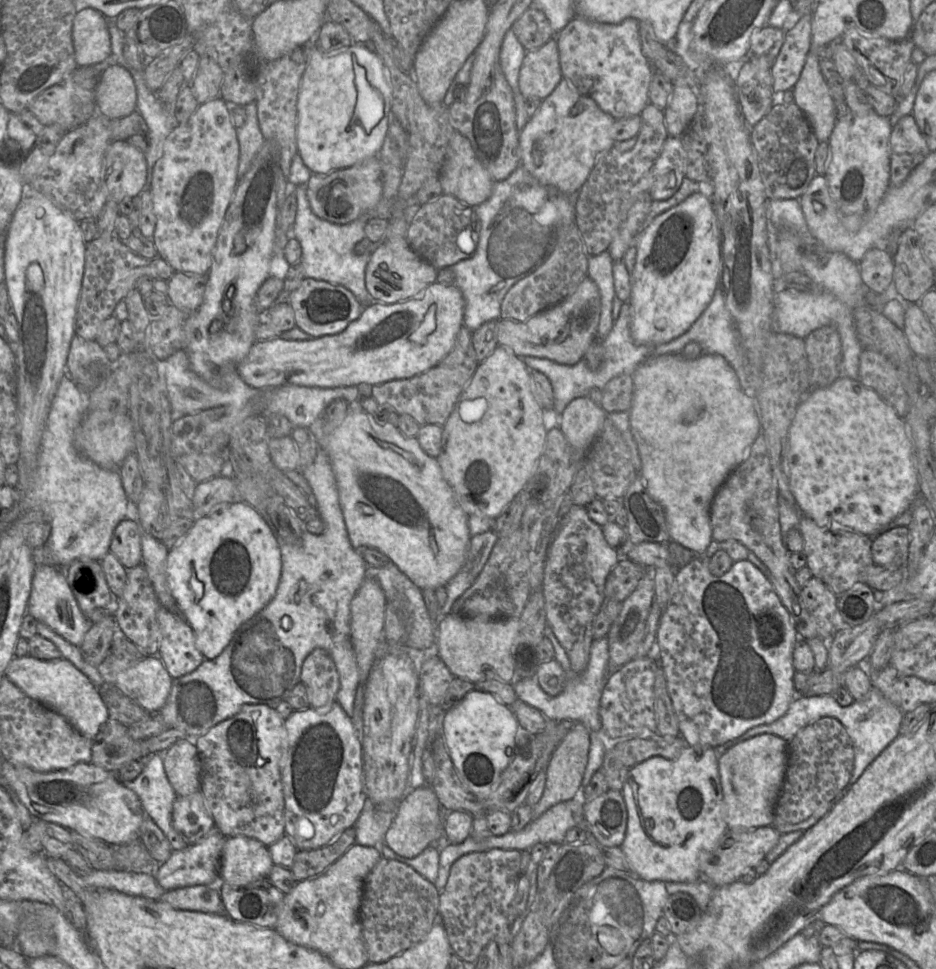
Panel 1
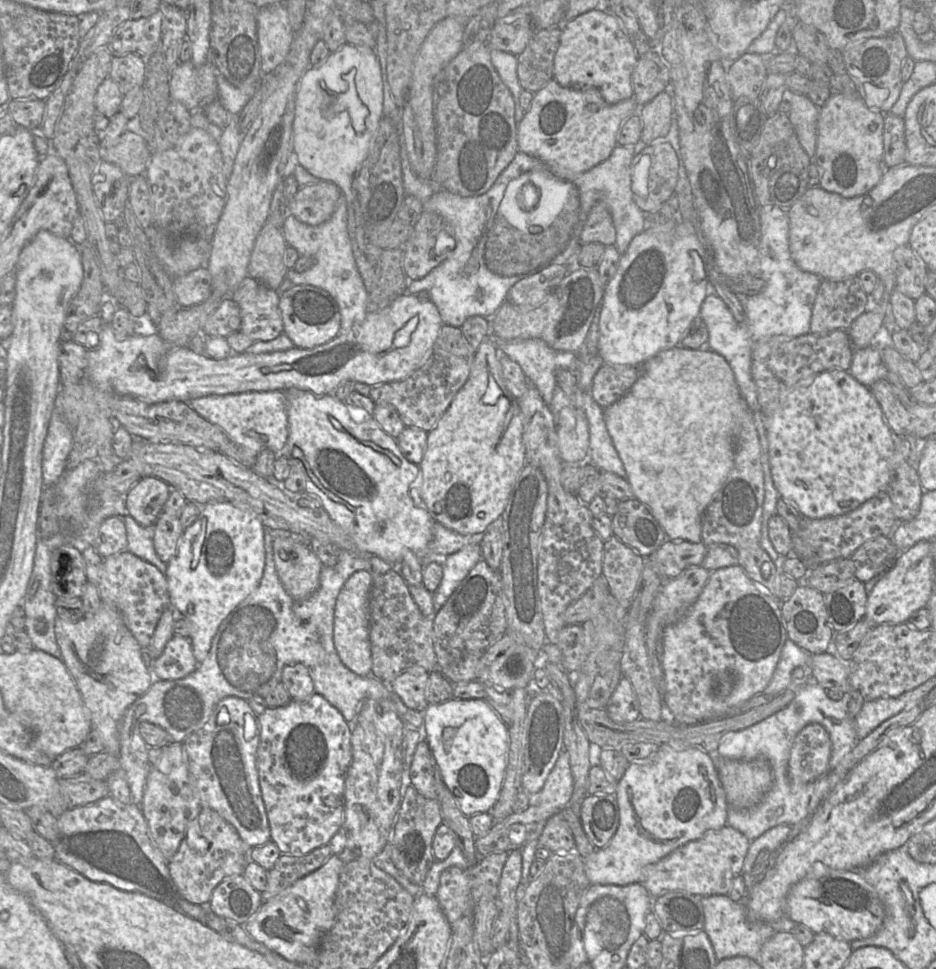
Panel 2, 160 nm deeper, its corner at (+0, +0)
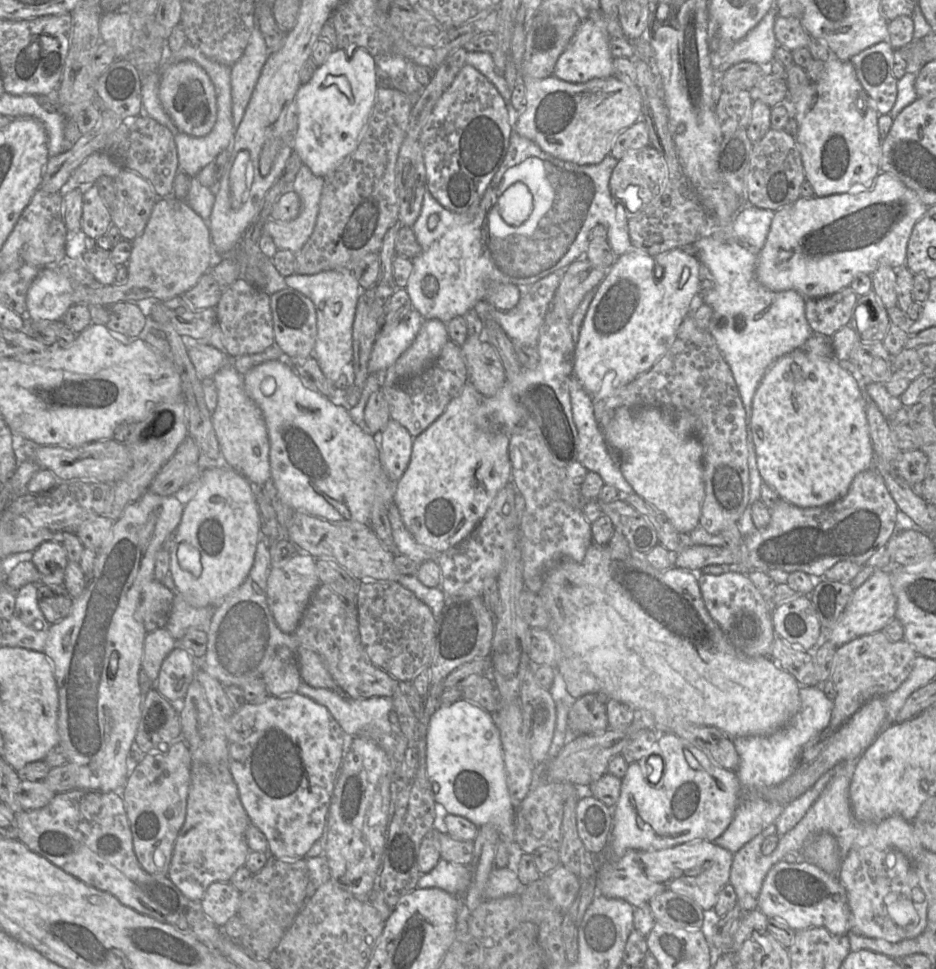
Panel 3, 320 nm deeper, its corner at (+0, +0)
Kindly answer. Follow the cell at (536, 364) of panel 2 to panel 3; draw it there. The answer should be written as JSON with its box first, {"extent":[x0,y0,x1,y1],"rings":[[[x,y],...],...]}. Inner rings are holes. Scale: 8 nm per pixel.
{"extent":[474,270,565,347],"rings":[[[565,270],[556,271],[539,279],[528,287],[521,287],[520,299],[516,306],[510,310],[497,310],[486,301],[477,303],[474,309],[483,323],[486,318],[494,319],[512,342],[519,342],[531,347],[536,347],[545,315],[550,307],[550,303],[553,300],[564,271]]]}

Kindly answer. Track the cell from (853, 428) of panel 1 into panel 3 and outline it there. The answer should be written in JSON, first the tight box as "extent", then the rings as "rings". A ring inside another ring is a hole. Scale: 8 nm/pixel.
{"extent":[751,349,873,508],"rings":[[[795,349],[779,358],[766,372],[753,398],[751,430],[757,455],[758,471],[763,482],[771,487],[780,499],[800,508],[819,507],[835,502],[848,492],[857,474],[873,469],[873,447],[865,413],[865,394],[858,381],[836,359],[821,359],[802,349]]]}

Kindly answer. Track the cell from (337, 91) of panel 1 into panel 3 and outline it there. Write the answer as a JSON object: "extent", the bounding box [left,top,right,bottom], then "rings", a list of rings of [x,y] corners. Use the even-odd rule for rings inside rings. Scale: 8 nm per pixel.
{"extent":[293,48,377,178],"rings":[[[335,48],[325,62],[318,66],[311,80],[299,87],[295,100],[298,126],[293,151],[314,175],[324,178],[355,150],[372,111],[377,90],[377,66],[364,48],[351,51]]]}

